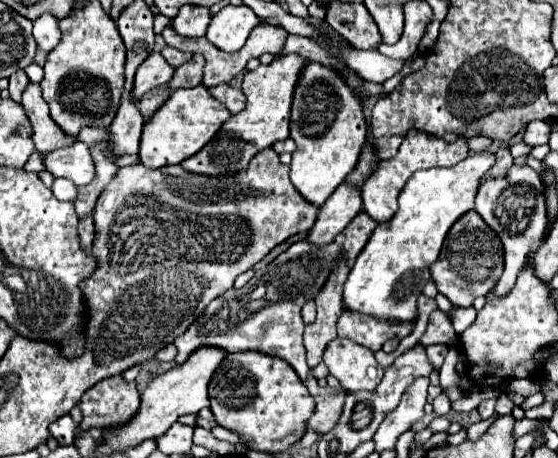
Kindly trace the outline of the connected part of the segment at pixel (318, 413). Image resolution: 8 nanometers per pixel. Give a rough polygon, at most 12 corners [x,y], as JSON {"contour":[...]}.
{"contour":[[309,373],[307,389],[317,403],[307,429],[327,433],[341,417],[347,391],[321,387]]}

